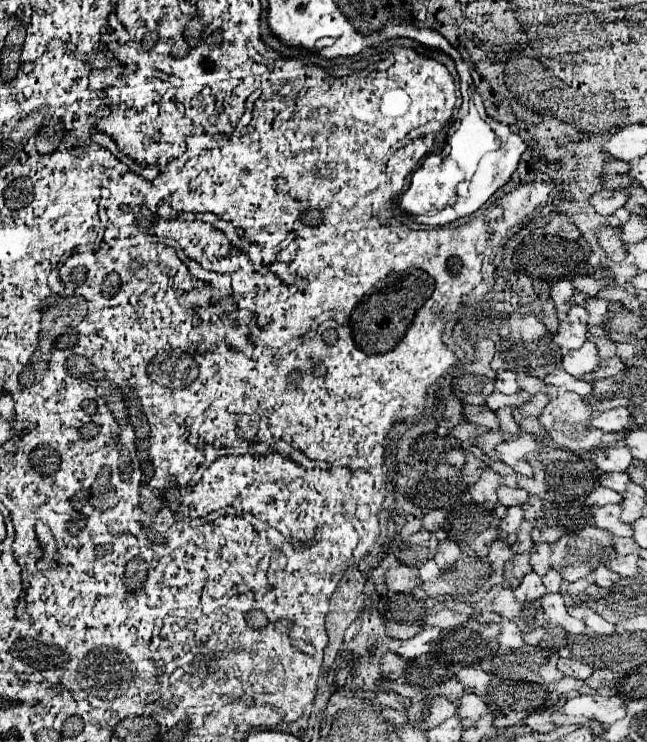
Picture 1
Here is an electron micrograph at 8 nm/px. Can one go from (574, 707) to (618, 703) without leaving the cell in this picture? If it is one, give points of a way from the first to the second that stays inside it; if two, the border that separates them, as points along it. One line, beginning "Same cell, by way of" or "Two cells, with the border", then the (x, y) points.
Same cell, by way of (596, 708)

